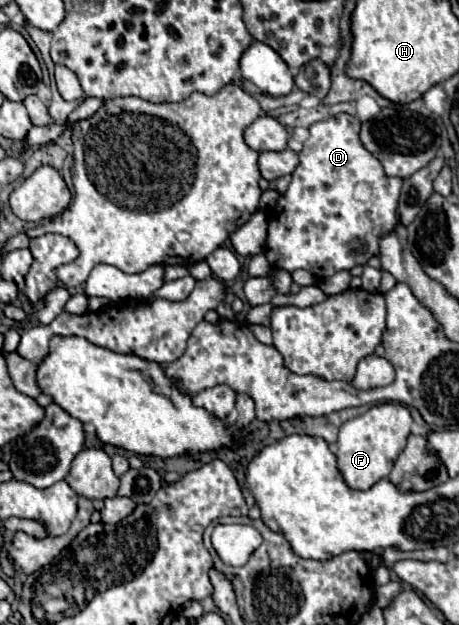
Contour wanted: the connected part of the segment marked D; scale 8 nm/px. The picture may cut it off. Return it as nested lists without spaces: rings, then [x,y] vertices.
[[[339,113],[309,127],[311,135],[299,153],[299,167],[293,171],[293,181],[279,197],[269,219],[269,237],[265,257],[275,269],[297,271],[305,269],[315,277],[331,277],[341,269],[365,265],[371,255],[379,253],[379,237],[397,223],[397,201],[403,179],[387,177],[383,165],[359,141],[359,119]]]

